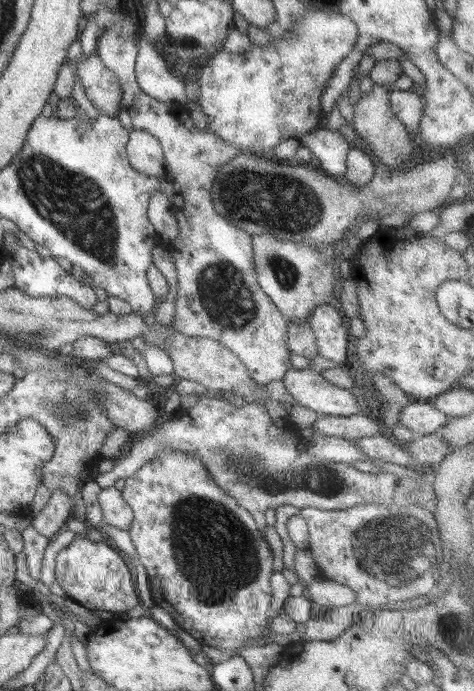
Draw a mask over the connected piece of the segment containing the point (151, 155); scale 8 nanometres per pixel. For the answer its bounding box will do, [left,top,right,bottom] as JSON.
[126,128,165,177]

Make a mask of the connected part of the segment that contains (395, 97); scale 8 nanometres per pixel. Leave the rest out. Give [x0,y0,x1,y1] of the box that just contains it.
[389,89,424,135]

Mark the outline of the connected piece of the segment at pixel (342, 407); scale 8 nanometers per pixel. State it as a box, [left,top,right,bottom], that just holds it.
[283,368,360,417]

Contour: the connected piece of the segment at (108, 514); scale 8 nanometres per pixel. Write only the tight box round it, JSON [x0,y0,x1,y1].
[98,487,134,530]

